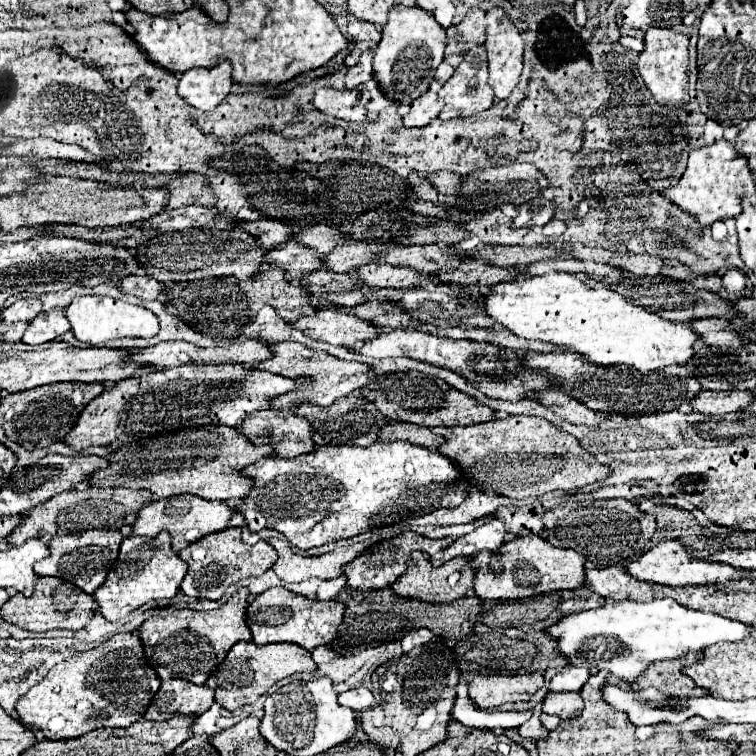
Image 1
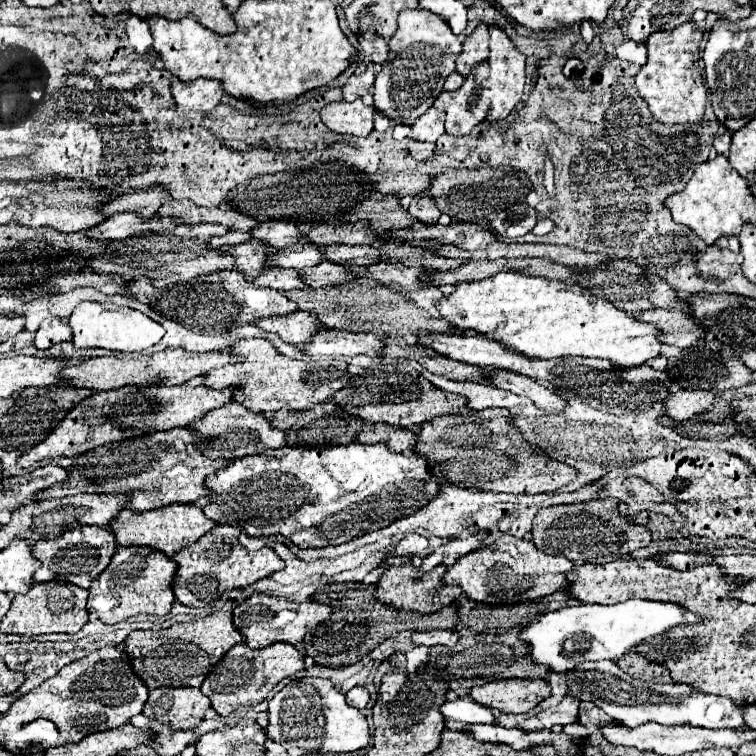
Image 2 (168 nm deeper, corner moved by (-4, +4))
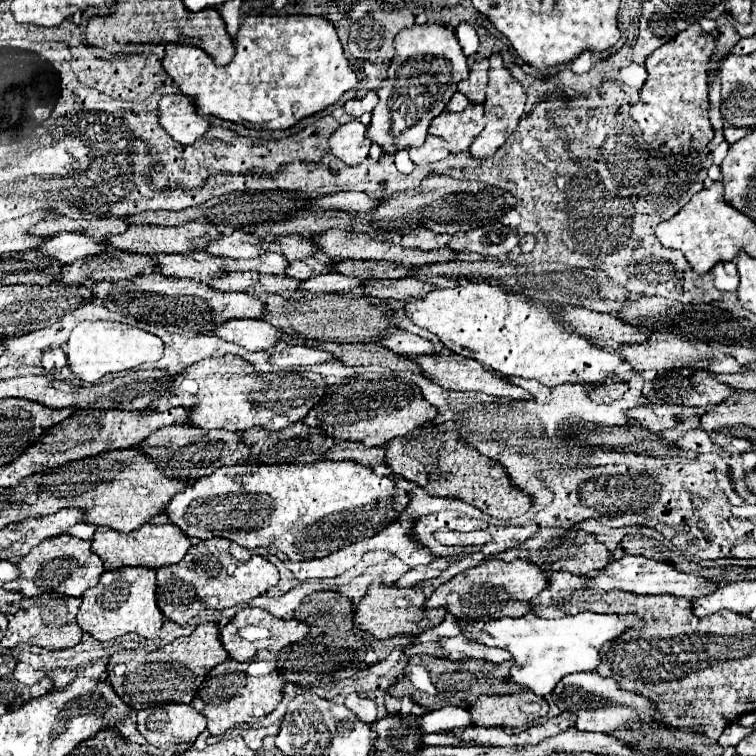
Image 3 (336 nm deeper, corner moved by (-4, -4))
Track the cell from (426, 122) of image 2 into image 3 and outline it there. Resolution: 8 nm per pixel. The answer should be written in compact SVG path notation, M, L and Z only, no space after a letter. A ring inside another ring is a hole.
M428 135L424 145L420 147L412 147L408 149L410 151L410 159L416 163L416 165L430 165L430 163L436 163L440 159L444 159L446 155L452 153L448 149L448 143L442 139L442 137L436 137L436 135Z

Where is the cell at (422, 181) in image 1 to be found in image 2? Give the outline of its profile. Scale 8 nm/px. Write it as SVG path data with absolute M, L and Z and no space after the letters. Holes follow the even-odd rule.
M414 197L412 203L410 203L410 209L414 219L422 221L422 223L436 223L440 219L440 211L436 211L434 207L434 201L428 199L428 197Z

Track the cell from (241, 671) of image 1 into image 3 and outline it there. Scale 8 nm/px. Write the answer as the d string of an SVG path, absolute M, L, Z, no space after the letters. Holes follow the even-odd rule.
M260 651L260 653L256 653L256 657L252 661L238 663L234 659L226 659L224 663L216 665L206 675L204 683L198 687L192 707L206 715L208 731L212 735L222 735L226 729L230 729L238 723L252 725L252 723L262 721L282 701L284 687L286 687L286 681L278 673L276 655L270 651Z

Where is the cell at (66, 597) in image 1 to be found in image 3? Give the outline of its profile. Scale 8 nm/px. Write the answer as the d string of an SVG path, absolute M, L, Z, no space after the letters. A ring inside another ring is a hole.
M44 593L30 599L24 597L20 603L20 611L14 613L12 621L8 623L4 647L16 647L20 643L28 643L28 645L44 647L44 649L66 649L66 647L78 645L84 633L80 625L76 623L76 613L80 603L82 601L76 597L66 597L56 593Z

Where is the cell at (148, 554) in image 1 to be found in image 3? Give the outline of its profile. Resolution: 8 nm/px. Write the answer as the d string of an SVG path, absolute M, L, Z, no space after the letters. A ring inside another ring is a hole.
M120 567L106 571L96 587L84 591L76 621L98 641L110 641L124 633L138 633L146 639L158 637L164 615L156 603L156 571L148 567Z

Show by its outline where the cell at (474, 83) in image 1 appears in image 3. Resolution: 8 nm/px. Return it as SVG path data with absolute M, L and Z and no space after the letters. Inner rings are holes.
M470 103L460 113L442 111L442 115L430 123L428 133L446 139L448 149L452 153L460 153L470 147L480 129L484 129L484 105Z

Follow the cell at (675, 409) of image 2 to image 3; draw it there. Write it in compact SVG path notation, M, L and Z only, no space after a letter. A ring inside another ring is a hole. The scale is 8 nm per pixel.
M638 405L634 409L628 409L626 415L632 417L634 421L642 423L644 427L648 427L650 431L654 433L660 433L664 429L670 429L670 427L676 427L678 423L682 423L678 419L678 415L684 411L684 407L680 405Z

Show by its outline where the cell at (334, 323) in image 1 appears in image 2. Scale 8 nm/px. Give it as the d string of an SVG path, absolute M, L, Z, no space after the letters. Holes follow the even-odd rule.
M294 311L288 315L274 315L266 319L258 319L256 325L262 331L276 333L282 341L292 343L292 345L302 345L306 343L314 333L318 333L322 327L316 323L312 315L306 311Z

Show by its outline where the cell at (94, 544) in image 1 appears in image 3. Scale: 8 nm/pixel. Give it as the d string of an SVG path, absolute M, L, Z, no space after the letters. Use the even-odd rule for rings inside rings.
M66 533L46 539L44 543L34 547L26 557L20 559L18 567L20 567L20 579L8 583L8 589L16 589L24 597L36 597L50 591L62 593L68 597L82 597L82 593L94 587L104 573L104 563L92 551L90 541L84 541L74 535L66 535Z

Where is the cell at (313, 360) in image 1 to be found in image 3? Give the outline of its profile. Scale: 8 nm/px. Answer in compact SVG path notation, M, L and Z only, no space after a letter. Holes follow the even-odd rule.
M226 353L222 357L208 357L184 373L174 377L174 383L166 395L154 399L150 409L166 411L170 407L190 409L190 425L204 429L228 429L246 431L256 425L280 431L290 423L302 421L308 411L320 403L326 385L320 383L320 375L312 371L276 371L262 373L256 371L252 363L240 355Z

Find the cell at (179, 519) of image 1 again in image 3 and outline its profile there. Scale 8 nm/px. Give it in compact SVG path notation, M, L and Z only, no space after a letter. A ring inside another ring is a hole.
M146 523L130 533L120 533L112 527L98 527L92 539L92 551L100 555L106 571L126 567L126 565L142 565L150 569L174 565L186 555L190 547L192 547L192 541L188 539L188 535L184 535L184 531L172 523L162 523L162 525Z

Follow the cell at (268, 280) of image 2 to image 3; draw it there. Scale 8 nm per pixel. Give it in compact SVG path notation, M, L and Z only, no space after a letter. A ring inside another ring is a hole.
M230 273L222 279L212 279L210 285L222 291L252 291L258 285L258 273Z

